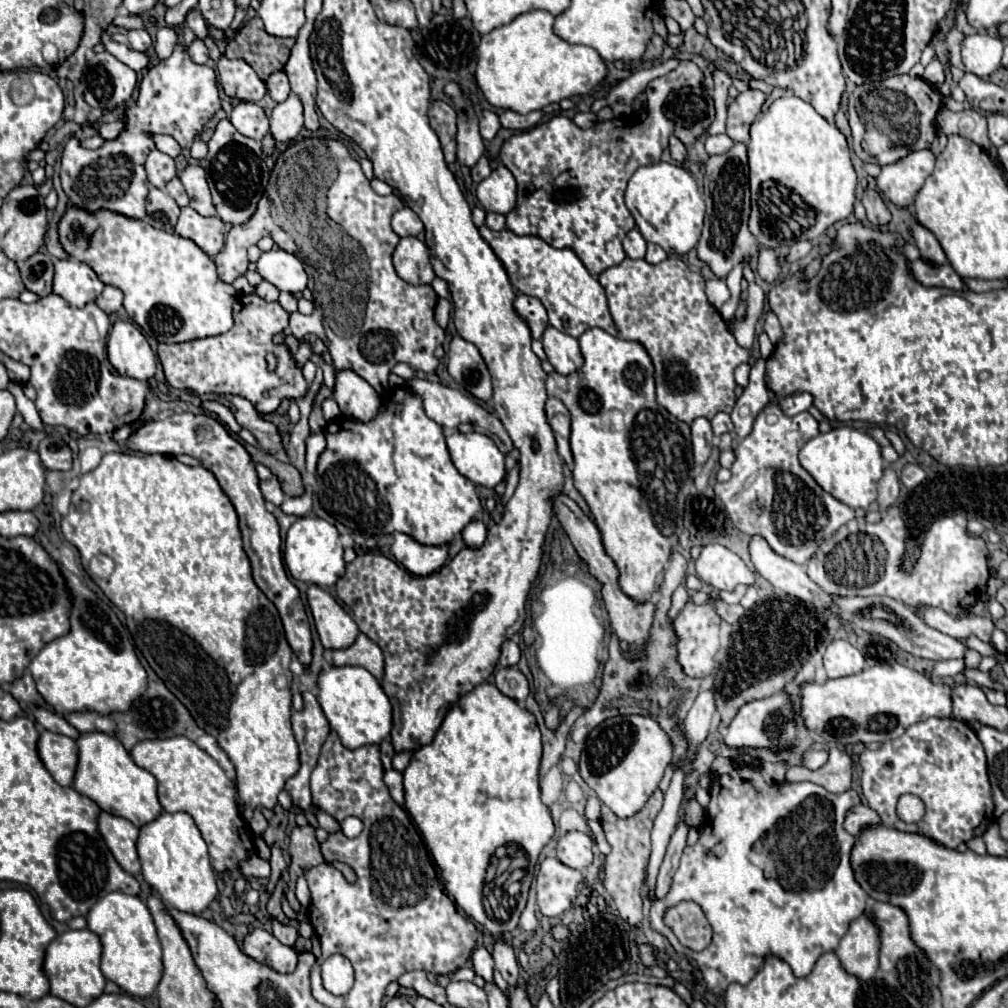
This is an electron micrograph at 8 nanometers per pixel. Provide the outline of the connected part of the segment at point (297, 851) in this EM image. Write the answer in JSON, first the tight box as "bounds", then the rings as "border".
{"bounds":[285,825,326,913],"border":[[[312,825],[294,827],[294,831],[290,833],[290,857],[292,857],[292,863],[288,867],[290,878],[287,882],[285,896],[296,913],[302,909],[295,895],[296,879],[300,875],[304,875],[310,867],[326,863],[324,855],[320,853],[320,843],[316,841],[314,833],[316,833],[316,829]]]}

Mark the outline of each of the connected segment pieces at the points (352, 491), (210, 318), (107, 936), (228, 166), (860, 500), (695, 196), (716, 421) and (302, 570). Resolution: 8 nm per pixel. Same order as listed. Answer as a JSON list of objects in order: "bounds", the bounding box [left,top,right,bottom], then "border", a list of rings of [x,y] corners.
[{"bounds":[318,391,482,545],"border":[[[404,391],[400,397],[384,401],[380,413],[370,423],[360,423],[356,419],[338,417],[324,429],[328,447],[318,459],[318,497],[322,507],[342,525],[364,535],[394,533],[400,531],[410,535],[422,545],[448,545],[462,529],[478,519],[482,513],[480,499],[476,495],[474,483],[458,473],[448,457],[442,427],[426,417],[420,397]]]},{"bounds":[58,205,236,343],"border":[[[72,205],[66,209],[58,233],[62,247],[70,253],[70,257],[88,263],[102,283],[114,285],[124,293],[124,309],[140,325],[144,335],[160,343],[184,343],[222,335],[232,327],[232,305],[236,299],[236,289],[230,283],[222,283],[218,279],[214,259],[206,255],[194,241],[176,233],[154,229],[152,225],[138,219],[114,215],[104,209],[98,213],[88,213]]]},{"bounds":[86,891,162,997],"border":[[[120,891],[108,893],[86,915],[88,929],[102,941],[102,973],[134,997],[148,997],[162,977],[162,949],[146,903],[140,897]]]},{"bounds":[200,119,270,225],"border":[[[222,119],[212,139],[208,141],[208,155],[200,161],[200,165],[208,175],[216,215],[230,225],[246,223],[254,215],[258,199],[262,199],[270,179],[270,169],[264,161],[262,145],[250,137],[240,135],[228,119]]]},{"bounds":[800,427,884,509],"border":[[[836,427],[828,433],[820,433],[800,449],[800,463],[824,491],[852,509],[866,509],[878,497],[878,481],[882,479],[884,459],[880,445],[868,433],[854,427]]]},{"bounds":[624,161,706,255],"border":[[[664,161],[640,167],[628,181],[624,197],[626,207],[634,215],[638,231],[646,241],[660,245],[670,255],[686,255],[696,247],[702,233],[706,207],[694,177],[684,167]]]},{"bounds":[710,413,732,435],"border":[[[718,413],[718,415],[714,415],[710,423],[712,423],[712,429],[714,429],[716,435],[722,435],[722,433],[726,433],[726,431],[732,433],[732,419],[730,419],[728,413]]]},{"bounds":[284,517,344,587],"border":[[[300,517],[288,529],[284,541],[284,561],[290,575],[304,583],[314,583],[318,587],[330,587],[344,573],[344,549],[338,545],[338,531],[334,525],[320,517]]]}]

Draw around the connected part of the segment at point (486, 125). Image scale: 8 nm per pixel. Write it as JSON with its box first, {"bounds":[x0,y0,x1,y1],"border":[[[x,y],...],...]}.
{"bounds":[480,111,500,141],"border":[[[484,111],[480,115],[480,135],[486,139],[486,141],[492,141],[494,135],[498,133],[500,129],[500,119],[494,111]]]}

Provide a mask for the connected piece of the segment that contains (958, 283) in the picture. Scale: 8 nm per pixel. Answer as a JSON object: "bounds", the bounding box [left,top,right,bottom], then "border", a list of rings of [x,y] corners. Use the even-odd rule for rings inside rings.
{"bounds":[910,261,962,291],"border":[[[914,261],[910,263],[912,275],[926,287],[944,287],[952,291],[962,291],[962,277],[952,269],[950,263],[944,265],[932,265],[928,261]]]}

